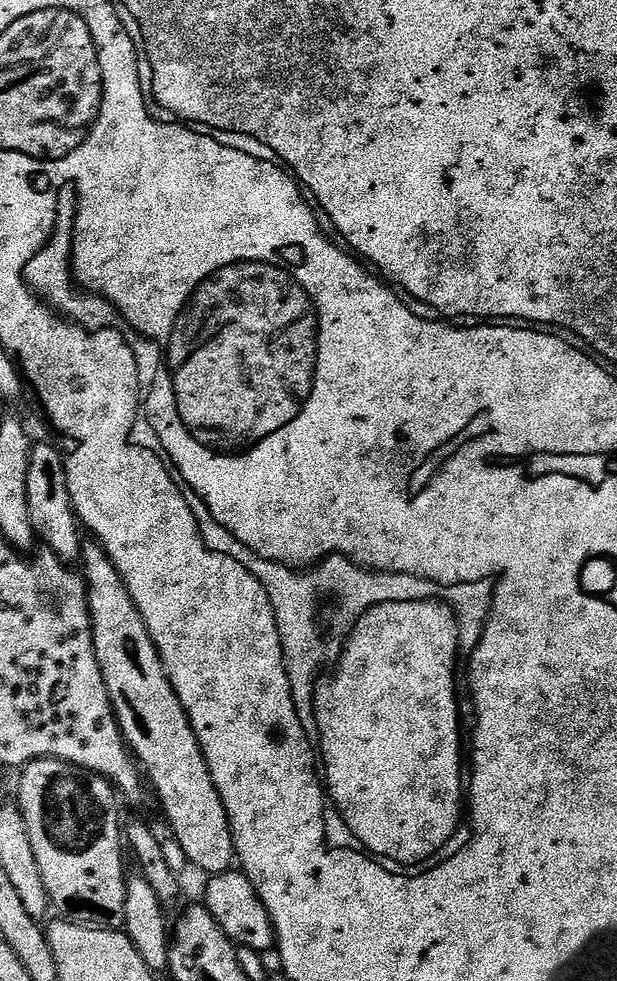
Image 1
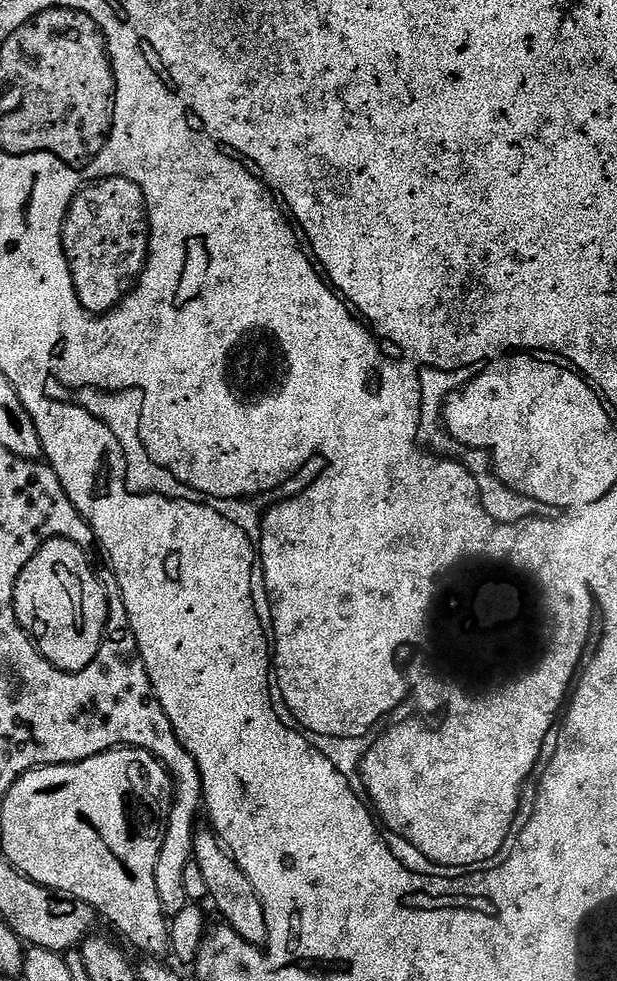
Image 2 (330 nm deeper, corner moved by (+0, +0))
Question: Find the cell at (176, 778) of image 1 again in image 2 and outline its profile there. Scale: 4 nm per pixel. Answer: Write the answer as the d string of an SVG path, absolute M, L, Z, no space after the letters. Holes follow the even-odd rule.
M204 826L199 829L194 838L194 868L200 871L216 908L222 915L228 916L227 923L235 928L246 942L264 946L268 942L268 931L266 930L266 914L262 910L262 902L246 874L238 866L238 862L232 857L220 842L219 836L212 831L211 827Z

